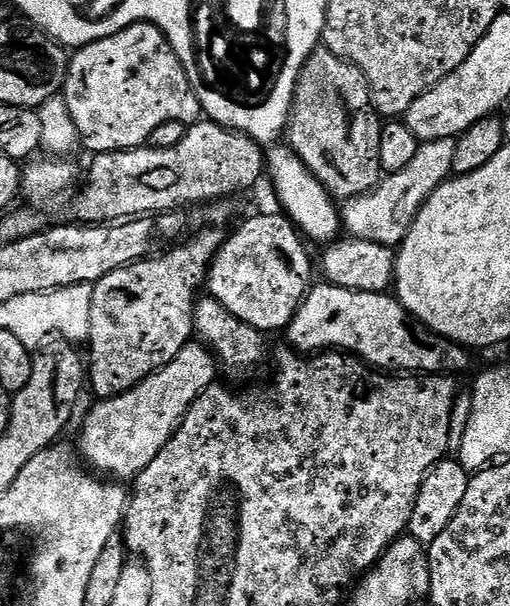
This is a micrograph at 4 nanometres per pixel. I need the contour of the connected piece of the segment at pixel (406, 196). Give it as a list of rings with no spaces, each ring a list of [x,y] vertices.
[[[455,138],[440,139],[439,141],[428,141],[419,144],[416,159],[404,167],[404,171],[383,176],[382,182],[370,193],[365,193],[359,197],[349,198],[344,205],[344,229],[351,238],[360,241],[371,241],[381,245],[391,247],[401,246],[402,241],[414,220],[418,217],[418,212],[425,205],[426,200],[437,191],[437,189],[447,181],[454,173],[454,156],[458,150],[458,142]]]

